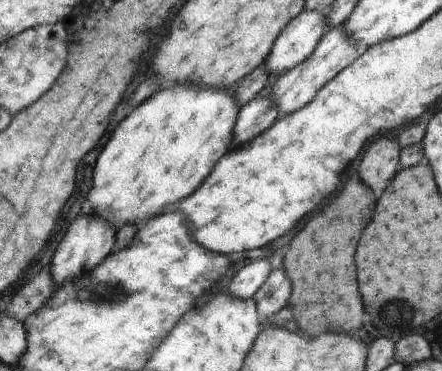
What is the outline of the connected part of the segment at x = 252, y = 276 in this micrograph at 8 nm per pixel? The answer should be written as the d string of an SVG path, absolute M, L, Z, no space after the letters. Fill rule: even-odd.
M268 260L251 261L234 275L227 293L237 299L251 299L259 287L265 283L271 271Z

